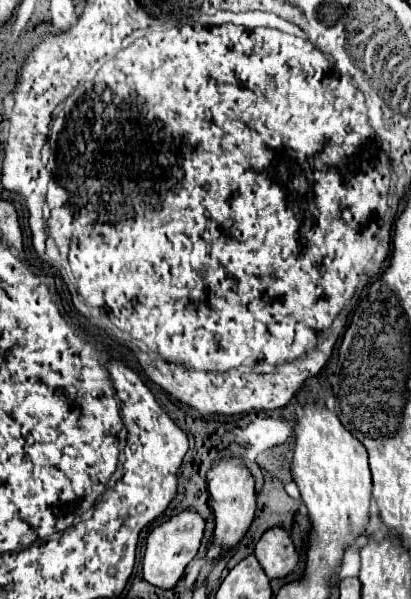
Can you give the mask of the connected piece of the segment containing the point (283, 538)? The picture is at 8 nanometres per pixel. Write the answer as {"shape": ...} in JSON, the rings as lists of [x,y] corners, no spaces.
{"shape":[[[280,526],[268,528],[262,534],[262,538],[256,542],[254,554],[268,578],[284,578],[300,560],[288,532]]]}

